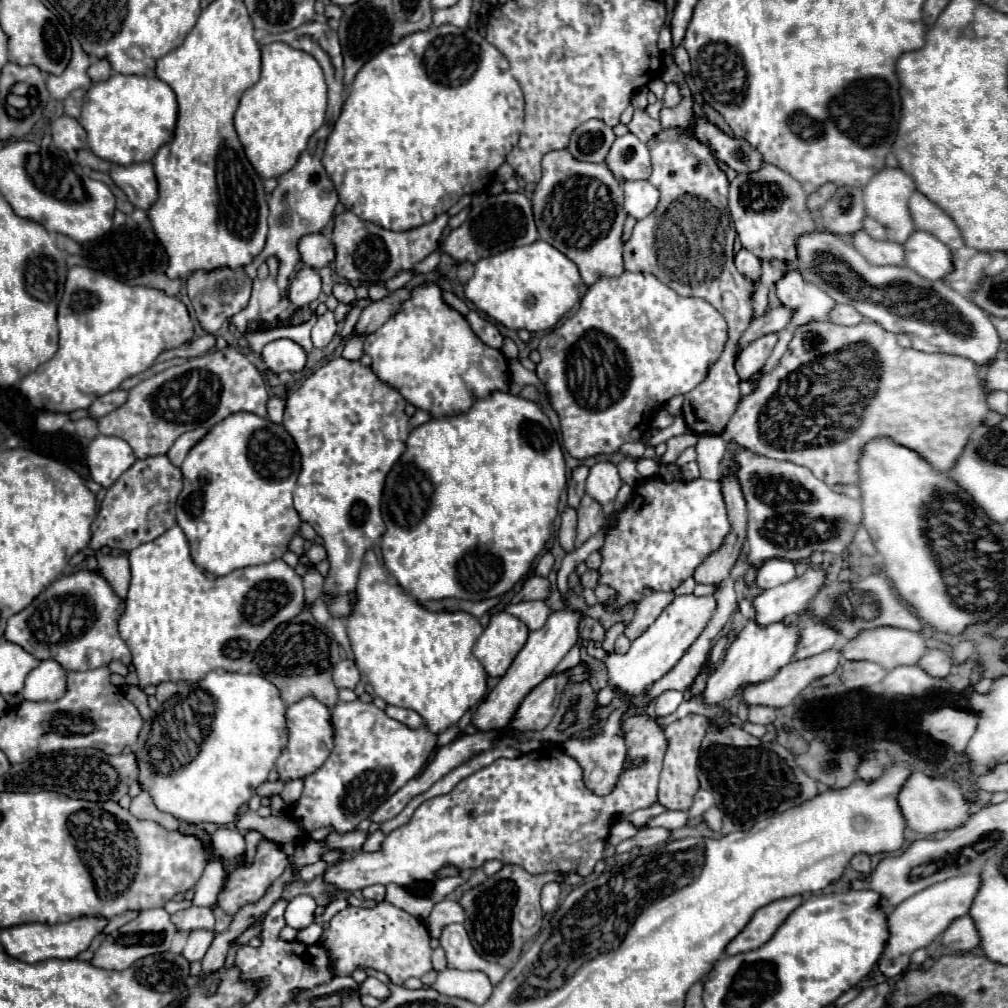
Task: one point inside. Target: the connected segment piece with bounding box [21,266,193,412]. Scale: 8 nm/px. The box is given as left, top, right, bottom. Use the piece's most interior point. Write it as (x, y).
(108, 331)

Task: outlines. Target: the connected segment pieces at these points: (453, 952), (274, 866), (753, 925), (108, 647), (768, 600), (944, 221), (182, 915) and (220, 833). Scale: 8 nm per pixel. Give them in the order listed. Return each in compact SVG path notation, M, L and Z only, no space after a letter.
M449 924L447 928L443 928L443 934L439 938L445 954L447 954L447 962L451 968L457 970L481 970L489 976L491 984L497 986L503 976L505 970L499 964L491 964L487 960L483 960L471 946L471 940L463 928L463 924Z
M263 838L263 840L257 844L255 858L253 858L251 866L245 866L245 862L241 862L233 872L227 874L225 886L223 886L221 892L219 892L219 908L221 908L225 914L235 916L243 906L259 902L261 896L267 892L267 888L285 872L287 866L289 866L289 856L283 852L281 844Z
M791 896L791 898L781 898L775 900L763 908L759 908L749 924L725 946L725 954L741 954L747 950L755 950L763 946L779 928L779 924L801 904L801 896Z
M79 570L55 580L25 610L7 620L5 638L19 644L37 660L57 660L63 670L91 670L107 666L111 660L131 662L131 652L117 632L117 620L123 612L121 598L109 588L99 572Z
M811 566L805 574L797 576L795 580L761 592L753 604L757 608L755 620L759 624L773 624L787 616L793 616L805 610L811 600L819 594L819 590L827 582L827 570L823 566Z
M913 192L909 200L909 212L917 230L931 232L951 252L963 248L963 238L955 222L937 204L931 204L931 200L927 200L921 192Z
M195 906L189 910L179 910L171 916L179 930L199 930L199 928L213 928L213 920L195 920Z
M217 828L209 836L209 842L215 854L225 860L235 860L245 852L245 838L239 832L229 830L229 828Z

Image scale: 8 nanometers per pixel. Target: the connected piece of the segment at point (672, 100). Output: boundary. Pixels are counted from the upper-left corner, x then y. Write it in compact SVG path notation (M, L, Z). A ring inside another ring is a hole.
M669 84L667 86L667 92L665 92L665 98L663 98L663 106L665 108L675 108L679 104L681 96L679 96L679 88L675 84Z

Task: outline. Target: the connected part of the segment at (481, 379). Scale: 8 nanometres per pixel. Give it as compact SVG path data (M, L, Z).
M435 284L413 288L407 304L403 304L403 308L395 316L391 316L379 330L365 338L363 350L371 356L371 368L375 368L379 380L391 384L407 402L411 402L419 410L431 412L435 418L467 412L477 400L485 398L493 390L509 390L507 358L501 354L501 350L493 350L483 344L467 324L465 316L443 304L441 290Z

